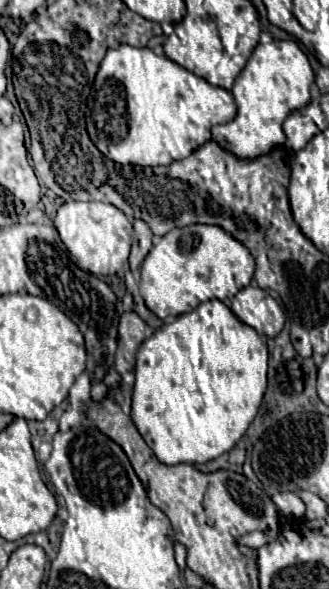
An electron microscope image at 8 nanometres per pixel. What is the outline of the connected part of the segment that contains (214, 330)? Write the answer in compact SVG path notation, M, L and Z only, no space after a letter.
M212 299L208 303L202 303L196 311L180 315L174 323L164 325L162 329L158 329L150 339L146 339L138 353L136 353L136 383L134 383L132 393L132 421L138 427L140 435L144 437L144 441L148 443L148 447L154 451L154 455L166 463L166 465L176 465L176 463L206 463L212 461L216 457L220 457L222 453L230 451L236 441L246 433L248 425L252 423L252 419L258 413L258 407L262 403L264 391L267 389L267 371L268 371L268 348L262 337L254 329L250 329L248 325L244 325L242 321L238 321L238 317L232 315L232 311L218 299Z

